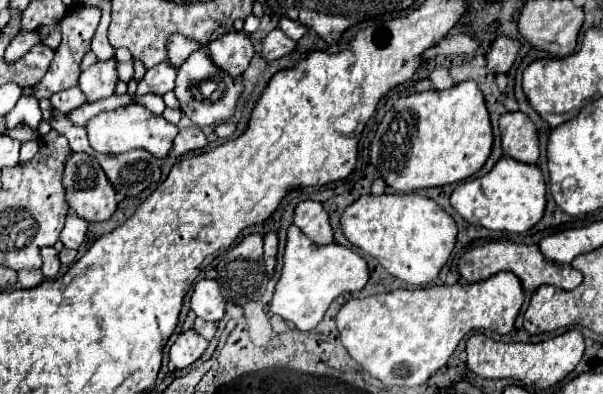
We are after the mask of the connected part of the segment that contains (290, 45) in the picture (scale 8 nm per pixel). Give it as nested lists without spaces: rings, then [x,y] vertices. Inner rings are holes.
[[[280,29],[270,31],[262,41],[260,41],[260,57],[264,61],[274,61],[280,59],[286,53],[292,53],[296,49],[296,41],[288,39]]]

